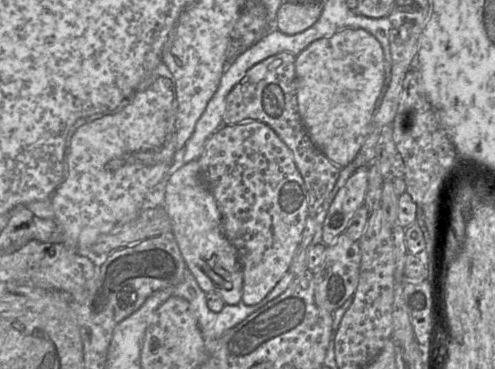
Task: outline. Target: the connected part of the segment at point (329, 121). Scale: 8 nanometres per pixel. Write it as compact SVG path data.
M347 28L336 32L330 37L324 37L312 42L306 49L296 56L295 67L297 99L300 116L311 141L334 164L341 168L347 166L354 161L371 131L371 122L376 110L376 102L384 83L384 52L380 42L365 29Z

